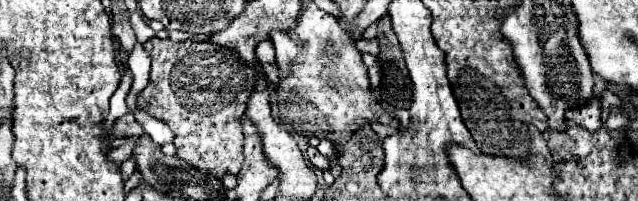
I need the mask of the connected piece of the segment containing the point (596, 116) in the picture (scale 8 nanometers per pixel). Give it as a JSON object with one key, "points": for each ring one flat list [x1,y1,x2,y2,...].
{"points":[[592,96,590,102,586,102,584,106,568,110,566,120,572,120,572,122,584,126,590,132,598,130,602,126,602,104,600,102,602,102,602,98]]}

